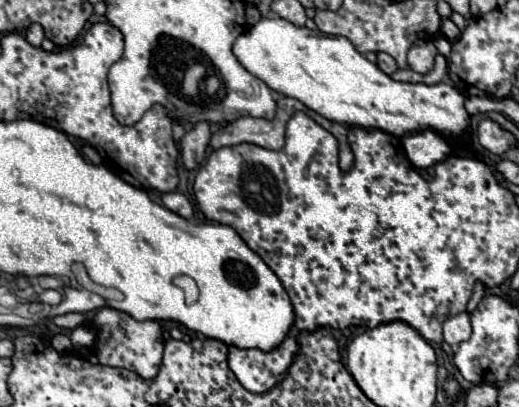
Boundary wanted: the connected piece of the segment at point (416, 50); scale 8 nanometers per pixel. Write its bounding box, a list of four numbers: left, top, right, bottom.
[407,41,437,75]

